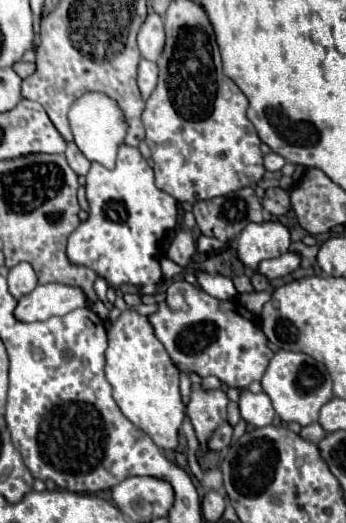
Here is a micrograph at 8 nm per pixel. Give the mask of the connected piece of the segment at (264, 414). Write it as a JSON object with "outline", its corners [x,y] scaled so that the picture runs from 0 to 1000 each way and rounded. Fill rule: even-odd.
{"outline":[[[702,746],[685,772],[691,772],[697,799],[702,799],[720,815],[754,818],[754,815],[783,811],[783,803],[795,799],[795,784],[789,784],[789,776],[783,776],[783,769],[777,769],[777,757],[772,757],[766,750],[731,753],[731,750],[720,750],[720,746]]]}

